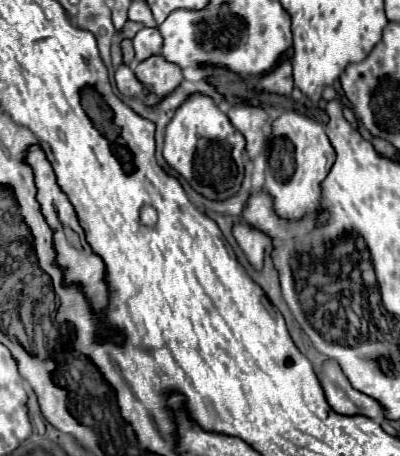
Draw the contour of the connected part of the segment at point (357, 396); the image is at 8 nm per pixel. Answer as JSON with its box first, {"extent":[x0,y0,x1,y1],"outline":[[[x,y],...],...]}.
{"extent":[321,359,383,423],"outline":[[[327,359],[323,363],[321,385],[323,385],[323,391],[325,391],[329,405],[337,413],[341,413],[341,415],[365,415],[377,423],[383,419],[383,409],[379,409],[379,401],[353,389],[351,383],[347,381],[347,377],[343,375],[343,371],[339,369],[337,361]]]}

